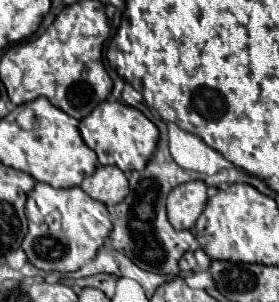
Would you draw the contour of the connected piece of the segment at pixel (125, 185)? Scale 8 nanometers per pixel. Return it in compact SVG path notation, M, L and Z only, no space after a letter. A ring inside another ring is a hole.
M97 166L95 174L83 180L81 190L103 204L119 204L129 194L129 182L117 166Z

